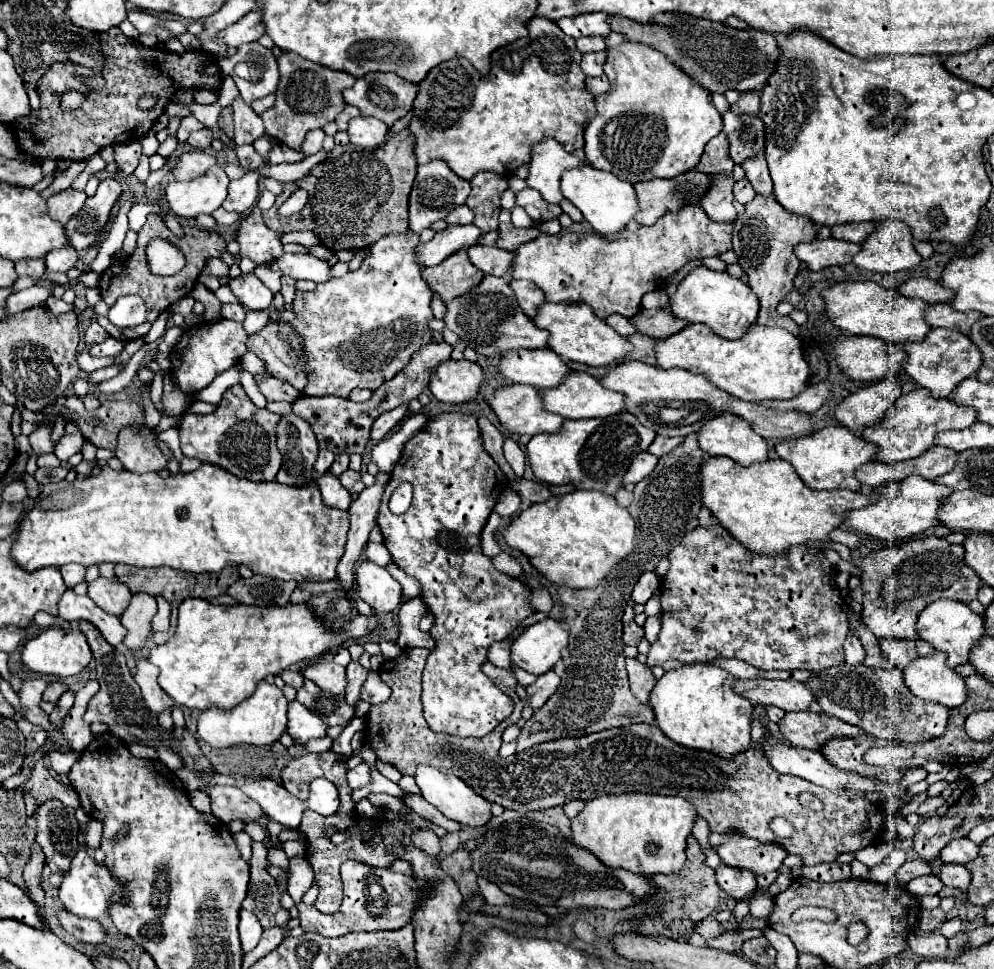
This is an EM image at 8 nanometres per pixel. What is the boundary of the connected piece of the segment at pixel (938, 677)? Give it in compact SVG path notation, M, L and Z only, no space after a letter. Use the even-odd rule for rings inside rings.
M944 652L914 658L902 674L908 690L922 700L938 702L948 708L956 708L966 702L968 690L964 678L946 666Z

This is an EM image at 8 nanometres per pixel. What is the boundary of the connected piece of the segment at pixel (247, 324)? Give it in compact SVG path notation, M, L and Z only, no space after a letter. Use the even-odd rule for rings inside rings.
M270 309L261 311L248 311L243 322L243 327L247 333L253 334L261 330L268 321Z

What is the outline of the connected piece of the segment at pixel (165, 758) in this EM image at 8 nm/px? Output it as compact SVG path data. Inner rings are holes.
M158 748L158 758L160 758L160 762L162 762L164 766L168 766L168 768L174 770L174 772L178 772L178 770L182 768L182 760L180 760L180 756L178 756L176 752L172 752L172 750Z

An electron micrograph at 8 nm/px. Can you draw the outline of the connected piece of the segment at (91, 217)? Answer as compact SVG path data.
M104 178L98 186L98 192L92 198L86 198L82 210L72 216L74 220L70 218L64 228L68 234L68 242L74 250L86 250L98 242L98 234L106 226L110 210L120 194L122 186L112 178Z

